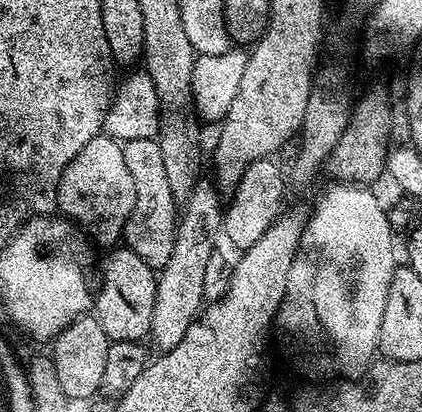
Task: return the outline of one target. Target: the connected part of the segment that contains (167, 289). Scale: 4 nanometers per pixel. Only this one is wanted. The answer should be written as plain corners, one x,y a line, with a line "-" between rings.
198,180
180,211
171,260
167,260
167,264
157,276
155,312
151,312
149,338
157,341
162,351
171,349
175,344
179,344
179,340
183,340
187,328
191,328
191,324
203,309
203,275
206,272
207,260
215,251
213,233
216,230
218,233
222,226
222,195
212,181

